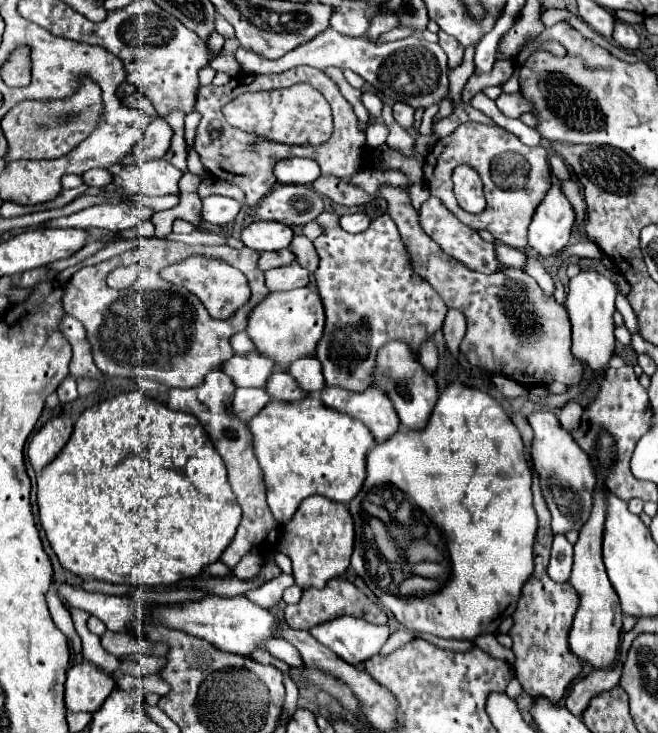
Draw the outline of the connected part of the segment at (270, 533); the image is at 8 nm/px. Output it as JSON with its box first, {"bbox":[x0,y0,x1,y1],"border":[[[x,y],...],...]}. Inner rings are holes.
{"bbox":[167,369,281,569],"border":[[[215,369],[215,371],[209,371],[209,373],[207,373],[205,383],[203,383],[201,387],[193,387],[193,389],[171,389],[171,391],[169,391],[169,399],[167,399],[167,407],[175,409],[175,411],[191,413],[191,415],[195,415],[195,417],[203,423],[207,435],[211,437],[215,449],[219,451],[221,459],[223,459],[225,465],[227,465],[229,483],[231,483],[235,495],[237,495],[237,501],[239,501],[241,509],[243,509],[243,521],[241,521],[241,525],[239,525],[239,529],[237,529],[237,535],[235,535],[235,539],[231,541],[231,545],[221,553],[221,563],[225,563],[229,569],[233,569],[247,553],[255,553],[255,555],[263,555],[265,551],[271,553],[271,551],[275,549],[275,545],[277,545],[279,531],[281,531],[281,525],[273,519],[273,515],[271,515],[271,511],[269,511],[269,507],[267,507],[267,503],[265,503],[263,471],[261,471],[261,467],[259,467],[259,463],[257,463],[257,459],[255,459],[255,451],[253,451],[253,447],[251,447],[251,431],[249,431],[249,427],[247,427],[247,421],[245,421],[245,427],[243,427],[243,421],[241,421],[239,417],[235,417],[235,413],[231,411],[231,403],[233,403],[235,389],[237,389],[237,387],[231,383],[229,375]]]}

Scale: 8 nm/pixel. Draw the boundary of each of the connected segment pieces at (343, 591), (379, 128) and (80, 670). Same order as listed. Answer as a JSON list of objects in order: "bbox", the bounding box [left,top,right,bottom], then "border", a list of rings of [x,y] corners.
[{"bbox":[285,579,389,629],"border":[[[331,579],[331,583],[327,583],[327,587],[323,587],[323,589],[307,589],[307,591],[303,591],[303,597],[299,603],[285,607],[285,621],[293,629],[311,629],[317,623],[325,623],[325,621],[337,619],[341,615],[363,617],[365,621],[369,621],[373,625],[383,625],[389,621],[387,613],[347,579]]]},{"bbox":[366,123,389,150],"border":[[[375,123],[375,126],[369,126],[366,130],[366,148],[376,150],[385,143],[389,133],[388,127],[384,123]]]},{"bbox":[65,661,115,713],"border":[[[83,661],[67,671],[65,705],[67,711],[93,713],[113,691],[115,681],[97,665]]]}]

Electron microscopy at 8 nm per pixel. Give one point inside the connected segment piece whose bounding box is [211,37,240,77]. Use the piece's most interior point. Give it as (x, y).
(226, 61)

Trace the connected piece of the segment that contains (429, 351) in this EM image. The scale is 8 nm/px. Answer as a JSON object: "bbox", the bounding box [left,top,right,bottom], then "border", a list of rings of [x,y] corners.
{"bbox":[419,339,437,373],"border":[[[433,339],[421,349],[419,363],[421,363],[429,373],[433,373],[433,371],[437,369],[437,351],[435,351],[435,345],[433,345]]]}

